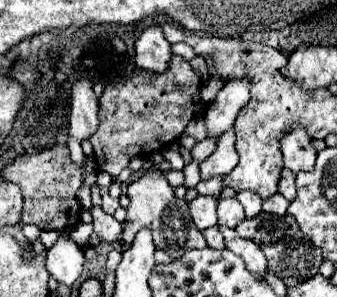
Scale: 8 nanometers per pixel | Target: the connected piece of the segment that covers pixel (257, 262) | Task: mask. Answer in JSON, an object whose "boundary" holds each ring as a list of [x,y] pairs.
{"boundary":[[[218,225],[218,229],[220,229],[220,233],[224,235],[226,249],[234,251],[236,255],[240,255],[240,257],[244,259],[246,267],[248,267],[256,277],[264,279],[264,271],[266,271],[266,267],[268,267],[268,265],[266,265],[266,257],[264,257],[264,253],[262,253],[262,249],[260,249],[256,243],[252,243],[252,241],[248,241],[248,239],[238,237],[238,235],[236,235],[236,231],[234,231],[234,229],[230,229],[230,227]]]}

